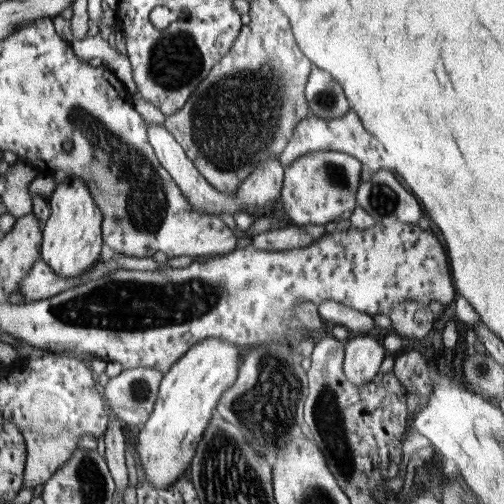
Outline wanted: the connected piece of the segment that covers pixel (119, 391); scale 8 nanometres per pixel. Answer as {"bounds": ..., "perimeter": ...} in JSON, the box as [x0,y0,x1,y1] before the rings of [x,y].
{"bounds":[100,367,164,425],"perimeter":[[[142,367],[122,369],[118,376],[110,377],[106,385],[100,388],[110,414],[113,413],[118,420],[122,420],[124,425],[144,424],[154,409],[162,377],[164,377],[162,372]]]}

